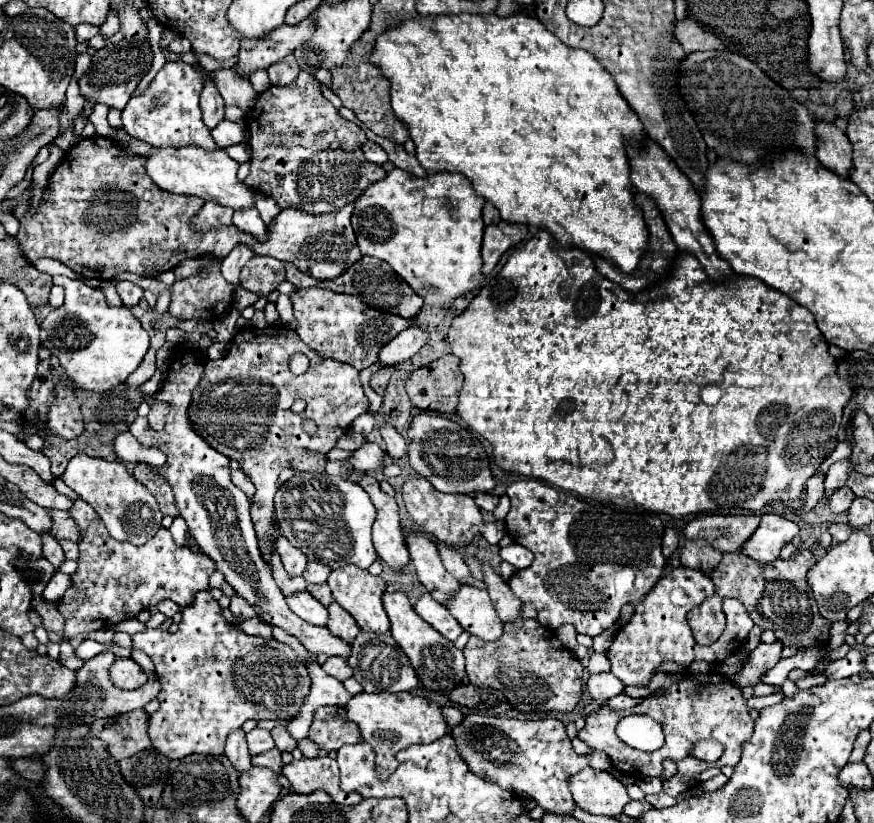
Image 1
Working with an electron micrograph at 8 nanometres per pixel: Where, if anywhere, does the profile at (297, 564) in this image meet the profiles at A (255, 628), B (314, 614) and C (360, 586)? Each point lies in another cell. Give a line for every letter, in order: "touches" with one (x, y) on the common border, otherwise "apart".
A: apart
B: apart
C: apart

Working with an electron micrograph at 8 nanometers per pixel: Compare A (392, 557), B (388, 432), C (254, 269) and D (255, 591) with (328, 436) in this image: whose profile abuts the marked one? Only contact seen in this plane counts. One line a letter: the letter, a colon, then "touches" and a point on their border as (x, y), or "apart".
A: apart
B: apart
C: apart
D: touches (191, 422)

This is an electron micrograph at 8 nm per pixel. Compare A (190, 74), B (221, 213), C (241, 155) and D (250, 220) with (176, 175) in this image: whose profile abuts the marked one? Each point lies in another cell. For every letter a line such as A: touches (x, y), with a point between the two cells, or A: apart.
A: touches (185, 146)
B: touches (220, 204)
C: touches (231, 157)
D: touches (244, 209)

